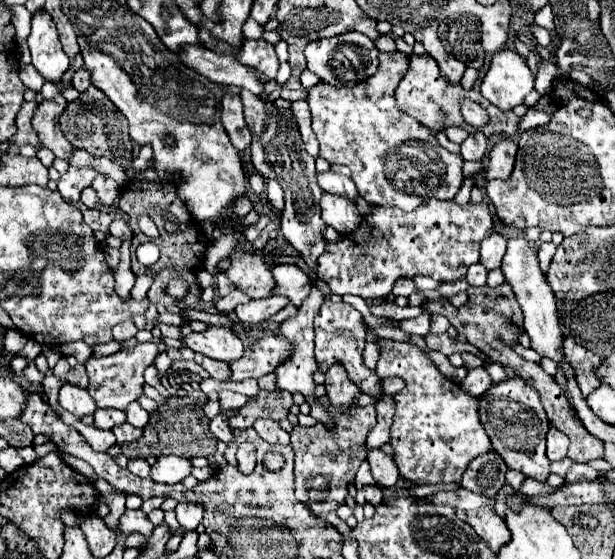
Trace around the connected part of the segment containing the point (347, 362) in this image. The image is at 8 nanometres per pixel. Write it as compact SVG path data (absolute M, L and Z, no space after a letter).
M326 300L324 306L320 308L320 314L316 316L314 322L314 330L316 330L316 362L318 368L324 372L328 370L328 366L334 366L336 362L340 362L340 366L344 366L348 378L362 388L362 392L366 394L382 394L380 388L380 378L376 378L376 372L370 370L364 360L362 360L362 352L364 352L364 344L366 344L366 332L368 326L362 320L362 314L346 304L346 302L332 302Z

